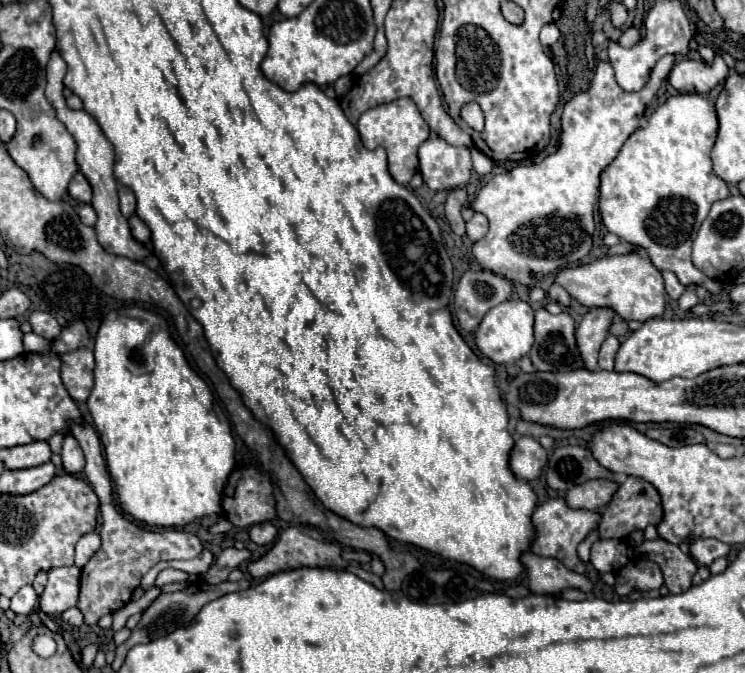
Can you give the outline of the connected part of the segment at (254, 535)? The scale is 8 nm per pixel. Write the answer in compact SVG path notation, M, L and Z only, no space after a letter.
M262 522L262 524L254 524L252 528L250 528L250 538L252 538L252 542L256 542L256 544L268 544L268 542L272 542L274 538L276 538L276 528L270 524L270 522Z

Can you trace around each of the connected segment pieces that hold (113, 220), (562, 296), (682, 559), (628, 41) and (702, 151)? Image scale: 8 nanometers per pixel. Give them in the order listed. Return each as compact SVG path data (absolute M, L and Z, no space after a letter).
M54 52L54 58L50 58L48 62L48 68L46 68L46 96L48 100L56 106L56 112L58 112L58 118L60 122L64 122L64 126L68 128L68 132L76 138L76 144L78 144L78 152L76 152L76 162L82 170L82 174L88 178L88 182L92 184L92 190L94 190L94 198L92 198L92 206L98 214L98 222L94 226L96 234L98 234L98 242L100 246L104 246L104 250L108 250L110 254L118 254L118 256L126 256L130 260L138 260L142 262L144 258L148 258L152 252L148 250L146 244L142 242L136 242L130 234L130 228L128 228L128 220L122 216L120 212L120 206L118 206L118 194L116 194L116 180L114 180L114 172L112 172L112 166L114 166L114 148L112 144L104 138L102 130L98 128L96 120L92 116L88 116L86 112L80 112L80 110L70 110L64 102L64 96L62 96L62 78L66 74L66 66L64 66L64 60Z
M552 284L550 290L548 290L548 296L550 296L550 300L558 302L560 306L570 306L570 296L560 284Z
M662 538L644 540L638 548L638 554L650 558L662 568L664 584L672 594L682 594L692 586L692 576L696 574L696 562L684 554L676 544Z
M632 26L632 28L628 28L628 30L626 30L626 32L620 36L618 44L620 44L620 46L624 46L624 48L632 48L634 44L638 44L638 42L640 42L640 38L642 38L640 28Z
M678 94L662 104L650 118L646 128L638 128L622 146L618 156L600 174L600 214L608 232L620 236L646 250L648 258L658 270L670 270L678 276L682 286L700 284L710 294L718 294L722 284L704 276L690 260L692 242L710 206L728 196L728 186L712 170L710 150L716 140L718 118L714 106L700 94Z

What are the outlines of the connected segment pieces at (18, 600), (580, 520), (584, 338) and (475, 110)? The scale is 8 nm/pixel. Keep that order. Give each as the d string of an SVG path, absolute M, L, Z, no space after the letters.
M24 586L10 600L10 610L14 610L16 614L32 614L36 604L38 604L38 594L34 592L32 586Z
M554 498L554 500L548 500L544 504L540 504L534 514L532 514L532 524L536 528L536 536L532 540L532 552L534 554L540 554L540 556L550 556L550 558L556 558L560 560L568 570L572 572L578 572L578 574L584 574L586 566L578 560L578 554L576 554L576 548L578 544L592 532L598 528L598 522L600 522L600 514L598 512L590 512L590 510L574 510L566 504L564 498Z
M592 308L588 314L584 314L582 322L576 328L576 344L588 370L598 370L598 350L608 336L612 316L614 314L608 308Z
M466 104L462 108L462 118L466 120L466 124L474 130L482 130L484 128L484 116L482 116L482 110L478 104Z

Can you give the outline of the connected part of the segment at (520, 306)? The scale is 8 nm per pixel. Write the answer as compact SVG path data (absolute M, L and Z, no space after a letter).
M506 300L500 306L494 306L484 320L480 322L474 338L478 350L490 358L494 364L514 364L526 356L534 342L534 310L524 300Z

